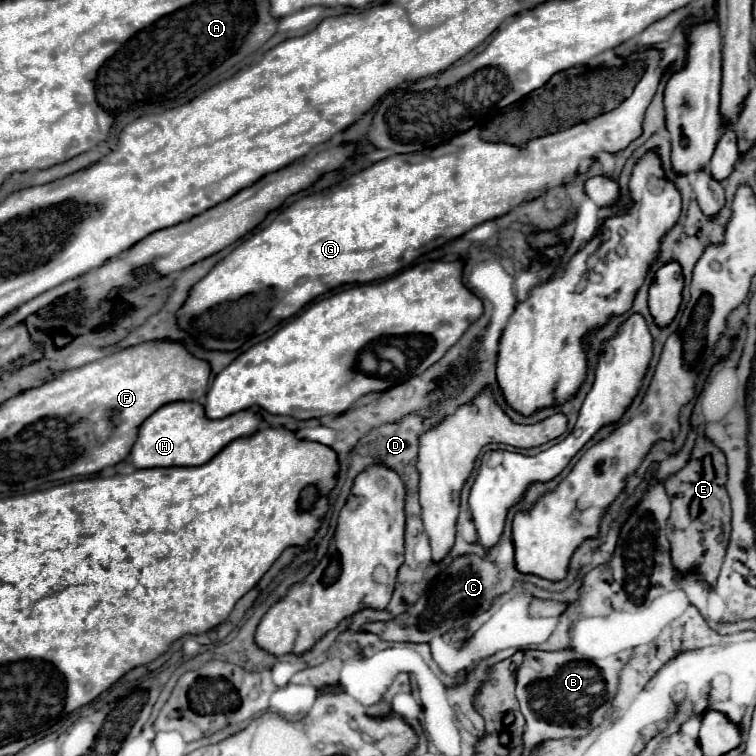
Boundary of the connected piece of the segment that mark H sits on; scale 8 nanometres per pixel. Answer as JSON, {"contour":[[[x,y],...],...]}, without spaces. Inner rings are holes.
{"contour":[[[175,401],[157,409],[139,429],[139,439],[133,445],[131,461],[135,467],[179,467],[179,465],[203,465],[213,459],[227,443],[239,437],[253,435],[263,417],[251,409],[237,411],[223,419],[209,419],[205,407],[197,401]]]}

